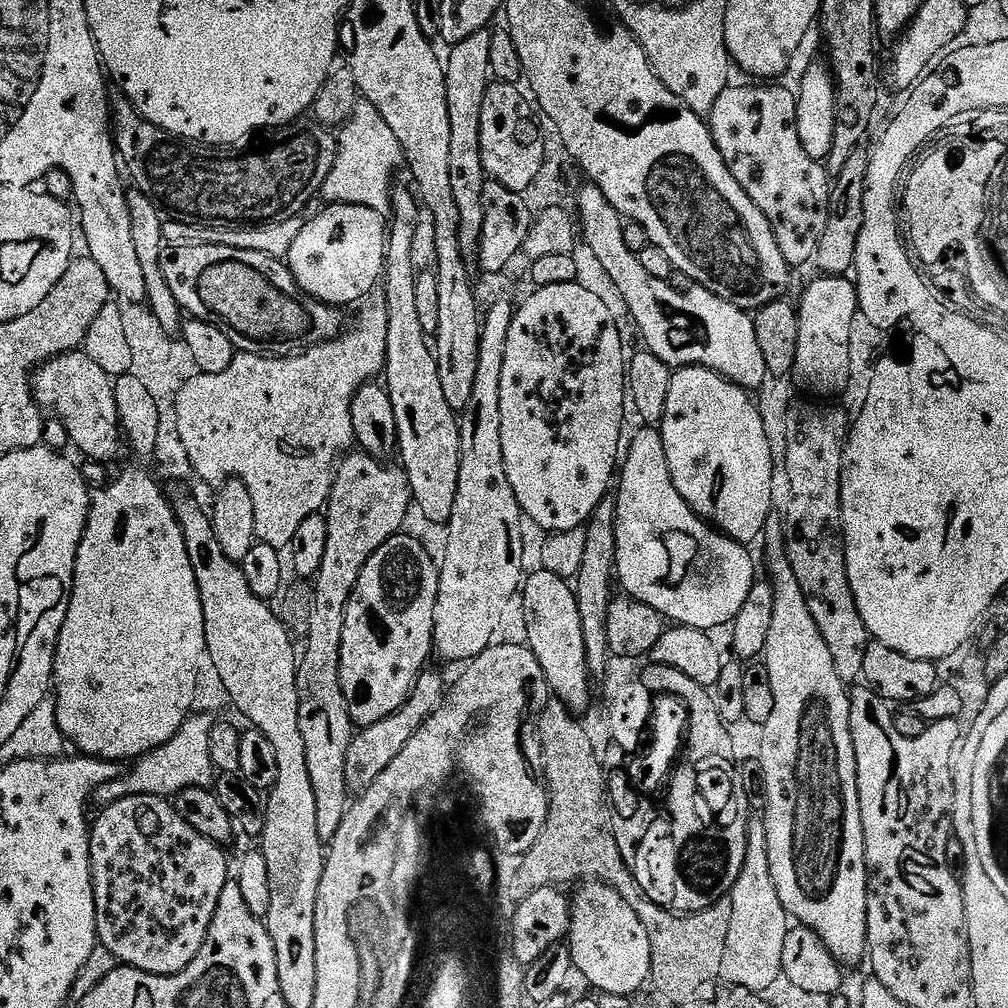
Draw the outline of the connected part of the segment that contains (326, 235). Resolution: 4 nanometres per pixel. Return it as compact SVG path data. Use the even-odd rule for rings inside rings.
M329 203L324 207L313 220L304 220L302 234L286 257L288 269L312 299L329 306L359 305L368 298L363 296L377 291L384 274L384 251L388 249L385 217L366 205Z

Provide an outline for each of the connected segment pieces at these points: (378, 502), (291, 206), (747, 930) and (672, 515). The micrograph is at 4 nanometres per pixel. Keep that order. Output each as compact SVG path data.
M352 450L337 463L332 481L332 492L326 505L326 554L321 568L314 577L314 604L311 611L309 630L302 644L302 655L296 666L298 686L298 730L302 730L302 742L306 742L306 766L310 770L310 786L314 786L314 810L318 810L318 834L327 842L334 838L342 818L350 807L350 793L346 786L346 750L354 735L354 725L346 698L342 694L340 681L340 655L342 654L342 630L344 615L350 594L366 566L366 562L392 536L401 531L408 508L413 507L412 491L408 485L408 475L403 467L391 468L391 463L381 462L366 452Z
M119 90L108 93L110 123L116 151L123 167L132 175L135 191L151 196L157 205L166 207L192 222L223 222L228 226L255 226L261 222L290 220L321 195L321 188L334 166L337 137L316 120L314 106L305 106L295 116L276 124L249 128L244 136L232 141L206 141L203 137L164 130L143 108L136 108Z
M749 815L742 852L744 857L739 861L742 874L738 874L738 882L734 882L730 893L730 934L726 938L726 954L722 958L720 974L725 985L764 994L770 982L784 971L782 946L786 946L790 917L782 906L782 898L778 898L778 890L774 890L774 878L770 878L770 854L763 815Z
M652 426L641 427L641 432L636 432L632 436L632 441L627 441L626 451L622 456L622 467L618 472L618 487L615 489L616 498L616 571L615 579L625 588L627 595L631 599L642 602L646 606L650 606L653 610L660 613L665 621L671 622L673 625L685 624L691 628L703 628L705 630L713 630L712 628L720 628L731 625L736 619L738 610L742 610L750 590L757 582L758 573L756 573L756 564L752 561L752 556L748 553L749 549L743 544L739 544L737 540L731 540L723 532L712 527L706 520L701 520L697 516L695 510L687 504L682 498L682 494L678 494L678 490L674 486L674 482L670 478L670 466L666 462L666 450L664 443L660 437L659 431Z

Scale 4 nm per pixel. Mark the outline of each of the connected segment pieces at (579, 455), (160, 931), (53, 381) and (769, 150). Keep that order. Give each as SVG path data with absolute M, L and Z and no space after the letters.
M574 283L563 284L562 286L546 286L545 288L536 288L533 293L533 296L521 308L517 307L513 311L512 321L510 322L510 335L506 337L506 362L502 362L502 382L500 383L500 389L502 390L502 458L506 462L506 478L510 478L510 486L514 490L514 498L518 498L518 506L521 513L527 519L529 516L544 531L544 534L551 534L554 532L574 530L575 528L584 528L588 521L592 519L594 510L602 502L602 498L609 495L610 489L613 487L614 477L618 472L618 461L622 456L622 440L620 444L620 435L624 432L624 404L626 408L626 352L624 356L624 344L620 341L621 325L610 316L610 311L606 310L605 303L597 295L590 294L590 291L584 289L582 285Z
M128 796L113 804L99 809L100 817L90 824L88 845L90 846L90 866L92 867L92 885L94 886L94 906L96 907L96 938L99 947L110 950L121 965L137 968L155 976L173 976L194 958L198 958L198 950L202 950L202 942L206 942L206 934L210 930L210 922L214 918L214 910L218 910L218 897L222 895L222 886L230 882L230 860L221 845L215 844L210 838L198 834L194 826L190 826L177 814L175 807L167 799L158 796Z
M63 352L40 365L32 378L32 395L41 409L48 411L49 408L51 415L66 426L68 443L81 452L81 457L113 462L126 448L113 377L108 376L106 370L102 370L102 366L98 366L98 362L94 362L87 352Z
M744 82L741 88L729 86L714 102L706 123L734 178L750 194L754 206L766 214L790 266L811 265L816 258L822 230L826 230L832 184L821 161L802 150L796 125L797 93L779 88L776 82Z

